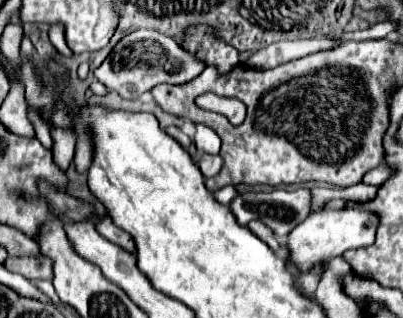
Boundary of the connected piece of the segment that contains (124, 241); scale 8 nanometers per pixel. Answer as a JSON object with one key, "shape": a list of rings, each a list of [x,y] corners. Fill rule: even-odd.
{"shape":[[[103,214],[103,220],[101,220],[99,224],[95,224],[95,228],[97,228],[97,232],[99,232],[103,238],[107,238],[109,242],[113,242],[113,244],[117,244],[117,246],[121,246],[121,248],[125,248],[125,250],[129,250],[129,252],[135,252],[135,242],[131,240],[131,236],[127,236],[125,232],[121,232],[121,230],[113,224],[113,220],[111,220],[109,214]]]}

